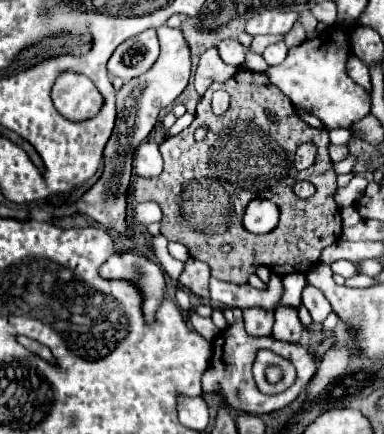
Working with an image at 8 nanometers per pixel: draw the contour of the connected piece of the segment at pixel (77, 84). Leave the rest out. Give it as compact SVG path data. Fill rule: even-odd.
M62 73L52 87L52 103L70 121L86 121L102 107L102 95L94 83L76 73Z

